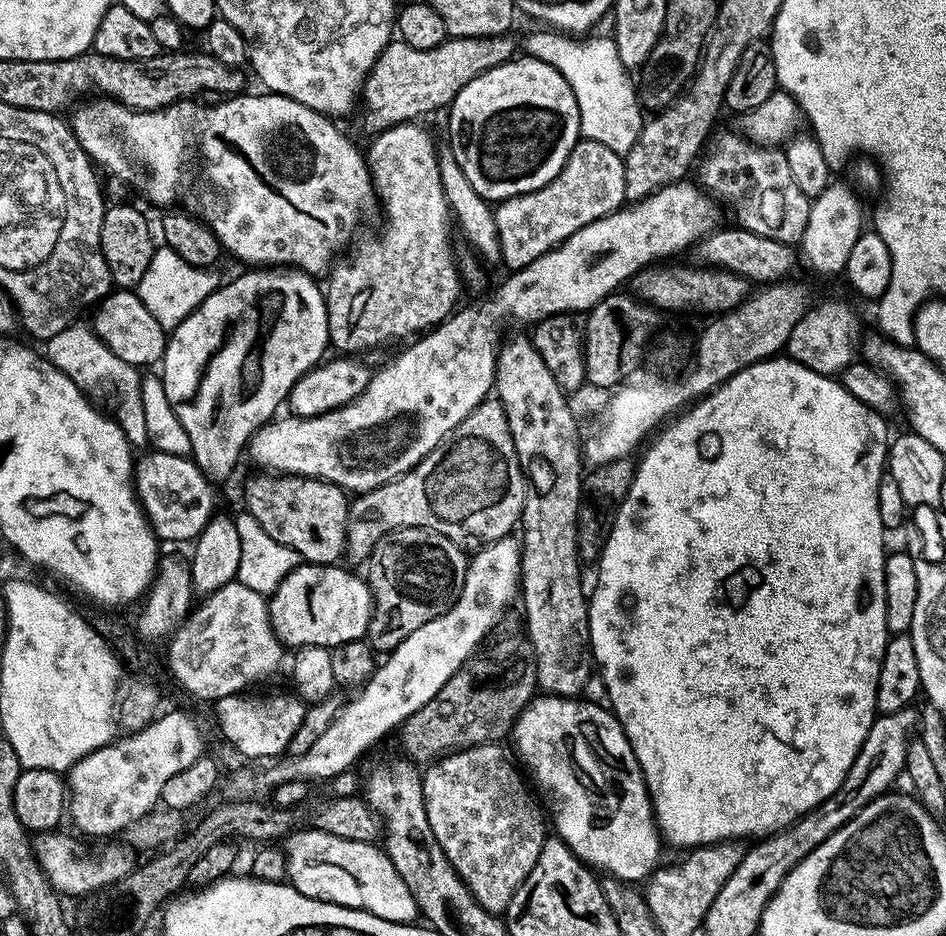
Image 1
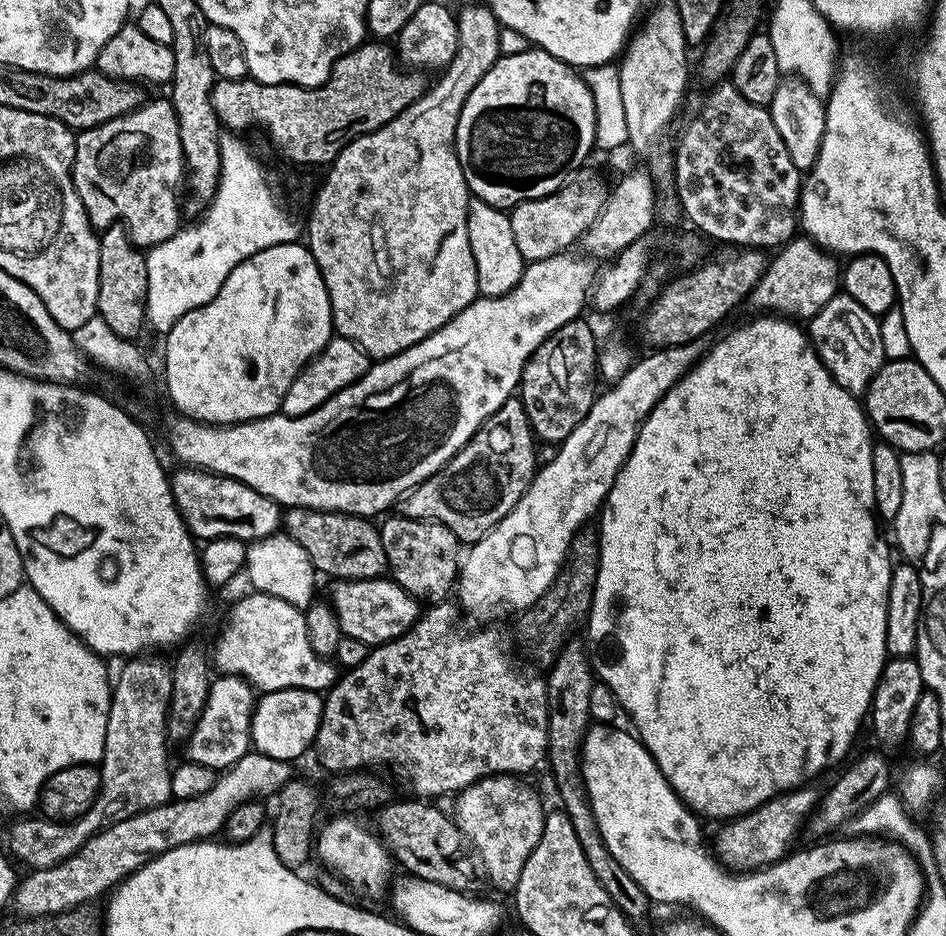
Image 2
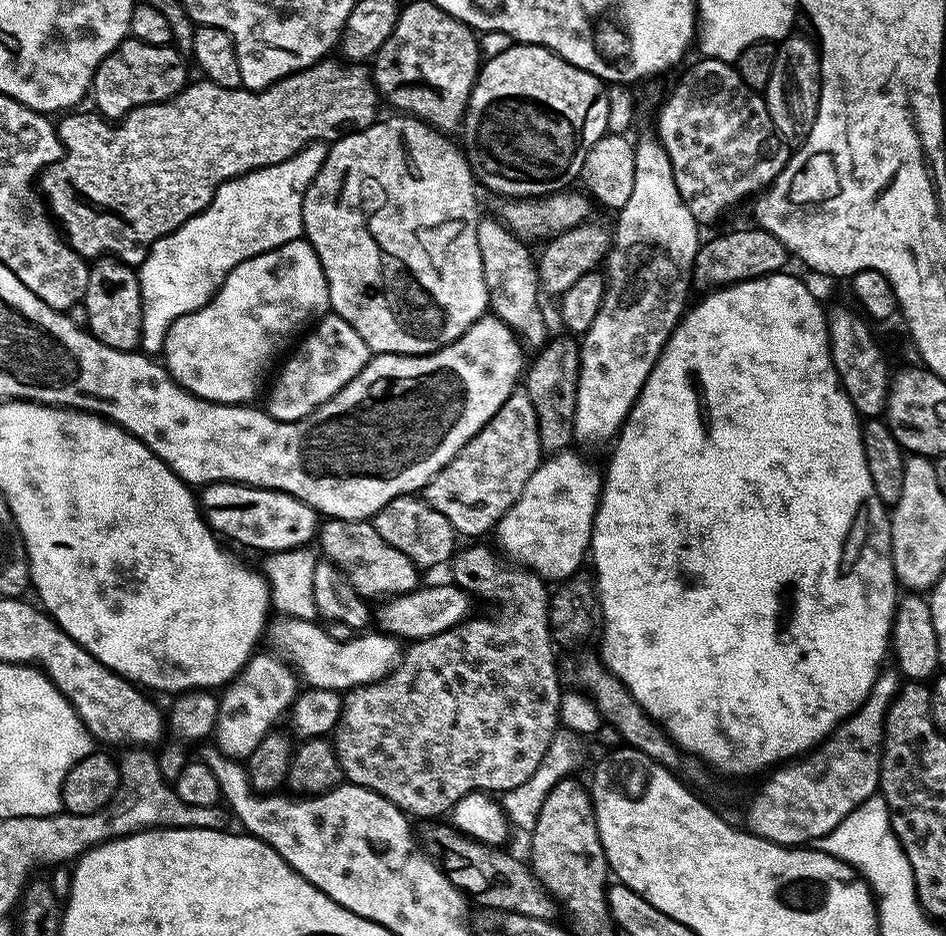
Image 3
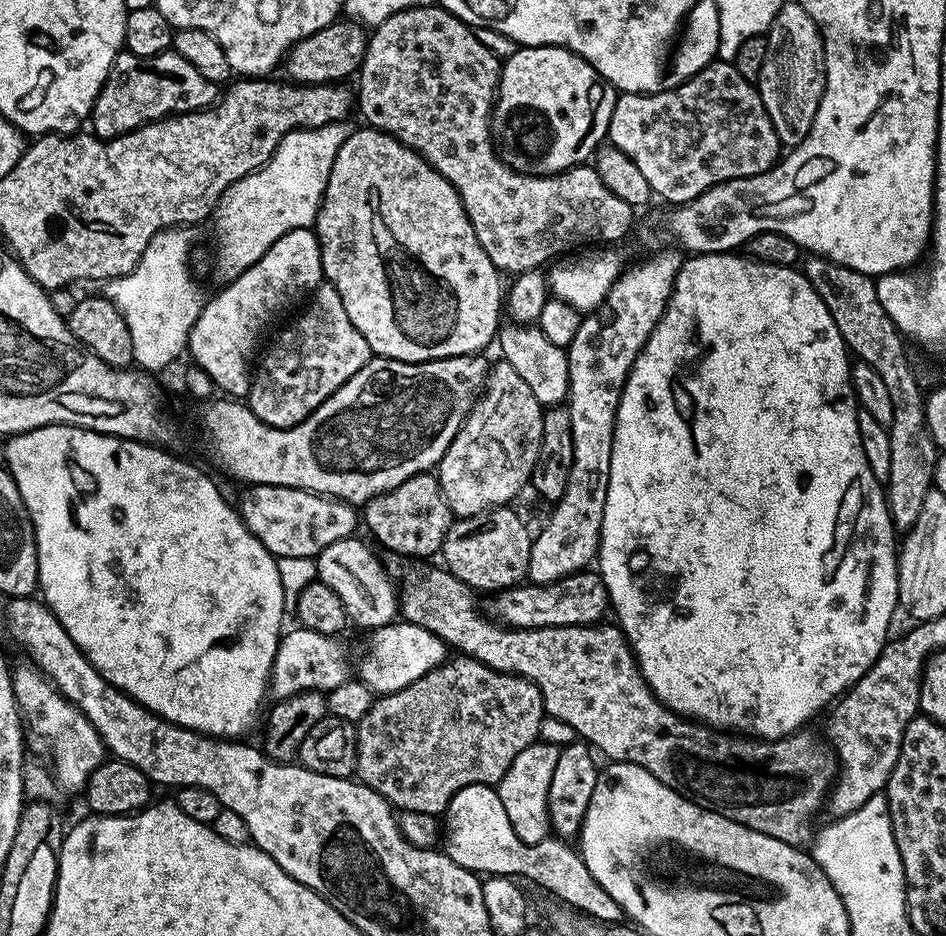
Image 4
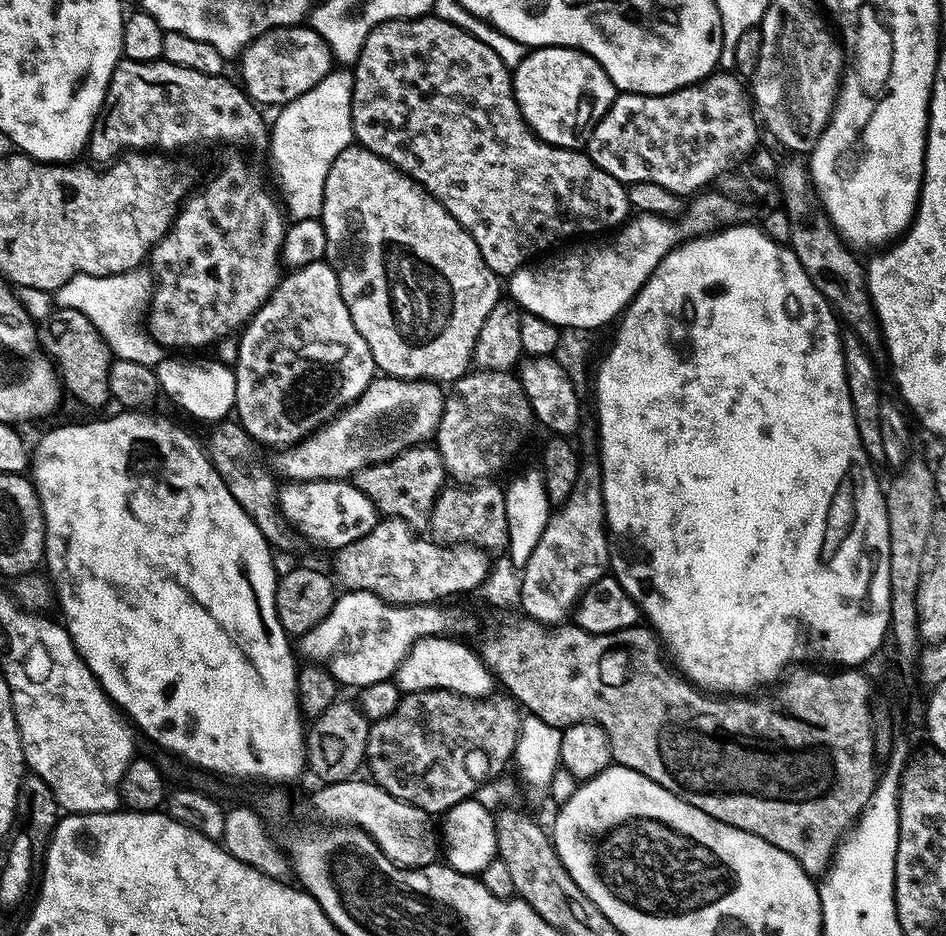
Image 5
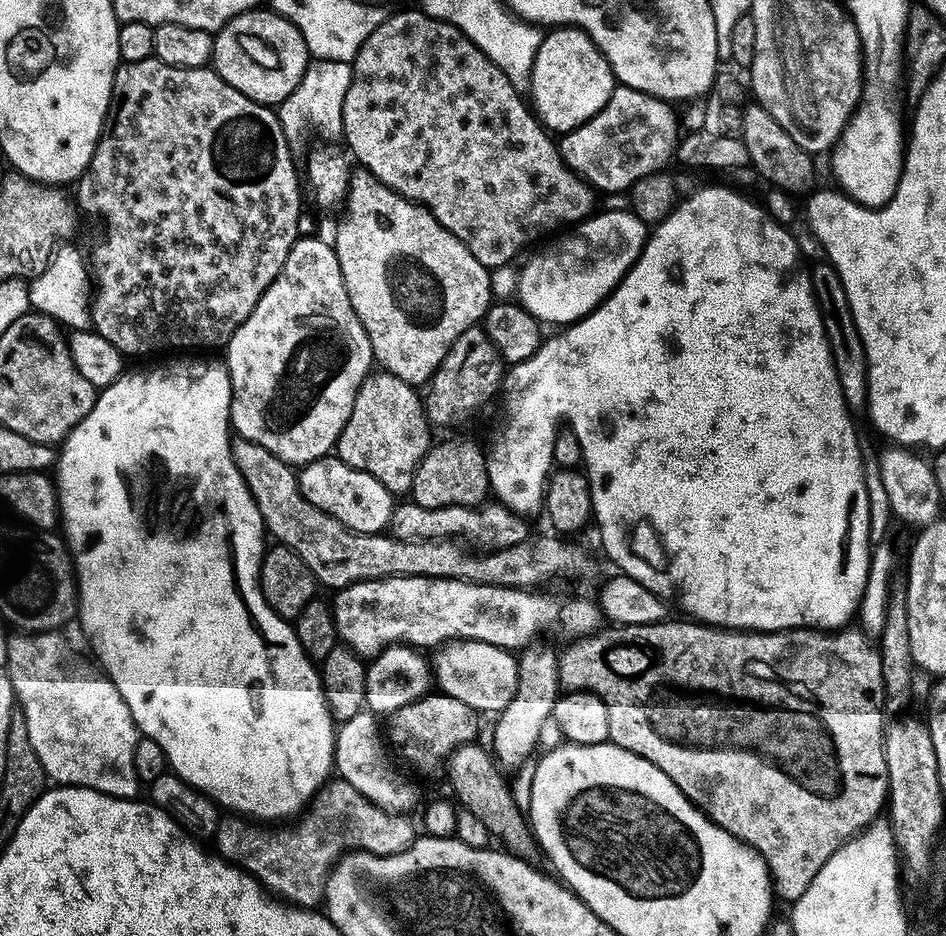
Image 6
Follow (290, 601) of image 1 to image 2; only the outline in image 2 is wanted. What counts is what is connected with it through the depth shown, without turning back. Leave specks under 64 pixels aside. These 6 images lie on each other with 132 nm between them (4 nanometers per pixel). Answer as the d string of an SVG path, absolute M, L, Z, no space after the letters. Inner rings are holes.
M391 578L336 580L333 585L330 607L336 614L341 633L358 638L369 646L385 644L410 631L422 615L421 601L402 590Z

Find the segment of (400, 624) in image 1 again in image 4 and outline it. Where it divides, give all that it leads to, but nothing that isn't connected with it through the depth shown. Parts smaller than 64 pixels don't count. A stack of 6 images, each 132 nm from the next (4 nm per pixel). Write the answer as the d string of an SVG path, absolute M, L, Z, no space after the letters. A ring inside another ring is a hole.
M419 472L406 478L402 486L369 500L363 505L362 520L368 523L372 531L371 539L381 549L389 548L392 554L400 558L432 556L435 552L437 555L443 549L446 534L454 523L452 511L440 493L440 481L432 472Z

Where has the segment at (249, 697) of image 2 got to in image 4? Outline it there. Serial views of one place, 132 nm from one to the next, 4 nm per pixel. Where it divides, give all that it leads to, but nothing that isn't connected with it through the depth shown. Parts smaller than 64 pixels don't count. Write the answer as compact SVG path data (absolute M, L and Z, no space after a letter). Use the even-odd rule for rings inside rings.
M293 627L293 632L285 631L274 658L270 692L276 700L285 700L303 692L334 691L342 682L350 679L348 672L348 652L335 636L323 636L309 628Z

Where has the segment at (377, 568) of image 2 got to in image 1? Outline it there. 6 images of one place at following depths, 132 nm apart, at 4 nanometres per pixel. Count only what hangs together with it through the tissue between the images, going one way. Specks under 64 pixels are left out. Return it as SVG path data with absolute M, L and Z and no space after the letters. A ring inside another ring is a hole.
M267 470L261 471L260 476L252 476L244 484L244 505L243 507L252 515L254 522L258 522L258 526L262 526L262 530L266 530L266 534L270 534L270 538L274 538L274 542L282 542L282 546L290 546L290 550L294 550L300 555L301 561L309 564L335 564L341 557L345 555L346 534L348 533L348 510L350 507L349 497L343 488L337 484L328 484L324 480L315 480L309 476L286 476L283 474L273 474Z

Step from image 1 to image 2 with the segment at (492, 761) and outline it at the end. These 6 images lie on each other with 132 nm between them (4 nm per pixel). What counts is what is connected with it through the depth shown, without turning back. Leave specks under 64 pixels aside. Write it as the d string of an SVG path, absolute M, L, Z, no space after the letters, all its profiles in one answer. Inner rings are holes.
M484 776L474 782L469 788L463 788L455 797L456 812L454 821L464 834L465 841L470 845L479 867L488 871L488 880L500 892L511 893L522 874L522 866L526 866L526 858L538 846L538 838L542 838L546 808L540 805L540 800L523 784L523 779L516 776Z

